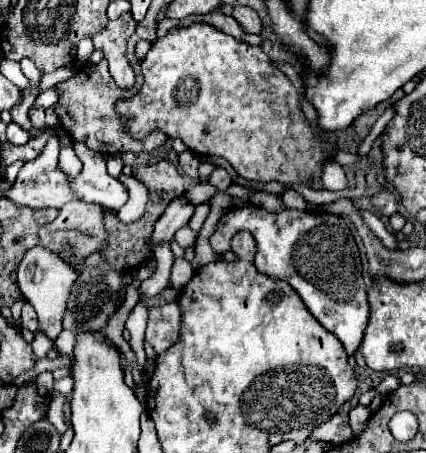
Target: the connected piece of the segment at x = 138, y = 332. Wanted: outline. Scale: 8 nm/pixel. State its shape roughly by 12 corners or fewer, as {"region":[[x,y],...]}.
{"region":[[136,304],[126,320],[130,346],[144,366],[144,330],[148,308]]}

